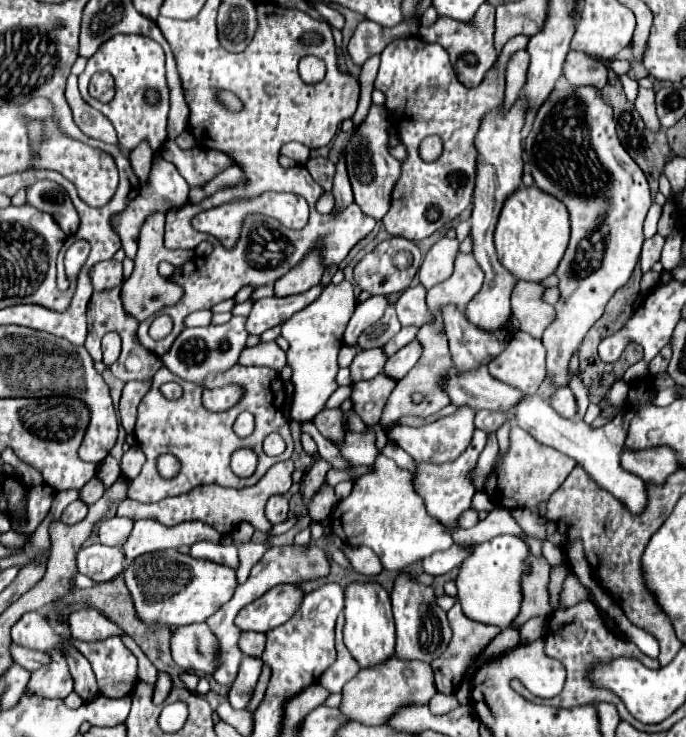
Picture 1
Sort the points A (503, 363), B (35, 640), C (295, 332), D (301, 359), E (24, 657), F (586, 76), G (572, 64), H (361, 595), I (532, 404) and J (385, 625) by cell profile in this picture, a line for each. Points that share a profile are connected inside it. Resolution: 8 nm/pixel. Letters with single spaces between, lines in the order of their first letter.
A
B
C D
E
F G
H J
I

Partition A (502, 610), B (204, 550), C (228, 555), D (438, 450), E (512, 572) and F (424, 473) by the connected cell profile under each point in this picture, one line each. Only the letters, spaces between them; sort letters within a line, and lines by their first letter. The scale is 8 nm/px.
A E
B C
D
F

